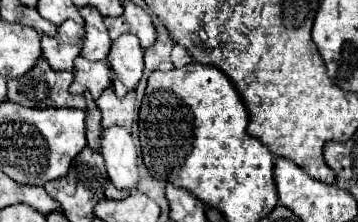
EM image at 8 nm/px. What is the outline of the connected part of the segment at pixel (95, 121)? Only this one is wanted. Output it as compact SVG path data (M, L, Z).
M89 92L85 94L87 98L87 118L85 118L85 124L87 124L87 146L91 150L101 150L101 144L99 144L99 134L101 134L101 110L97 108L95 100L89 96Z

